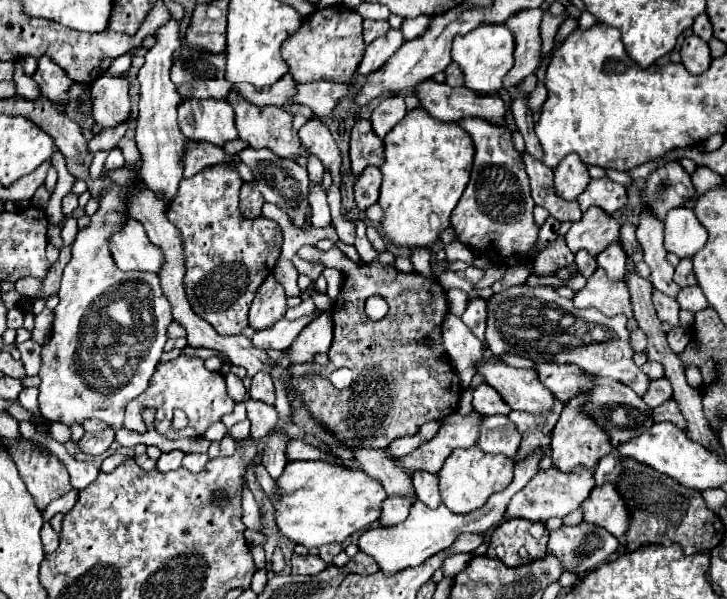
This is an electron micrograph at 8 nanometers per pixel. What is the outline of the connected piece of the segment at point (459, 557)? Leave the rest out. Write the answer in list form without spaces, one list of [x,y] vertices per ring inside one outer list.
[[[456,554],[456,556],[450,556],[450,558],[444,562],[444,566],[442,566],[444,576],[454,578],[458,572],[462,572],[462,570],[468,566],[468,562],[470,562],[472,558],[474,558],[474,554]]]

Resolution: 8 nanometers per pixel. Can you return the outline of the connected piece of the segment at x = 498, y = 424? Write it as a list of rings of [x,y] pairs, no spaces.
[[[482,416],[480,436],[476,442],[484,452],[504,454],[514,458],[520,446],[520,432],[508,416]]]

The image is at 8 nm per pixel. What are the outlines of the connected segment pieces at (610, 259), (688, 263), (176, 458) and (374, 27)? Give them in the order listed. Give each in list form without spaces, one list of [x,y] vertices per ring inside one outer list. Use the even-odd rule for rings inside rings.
[[[610,244],[602,254],[596,256],[598,266],[608,272],[610,280],[622,280],[626,272],[626,254],[620,244]]]
[[[690,258],[680,260],[680,264],[678,264],[676,272],[674,272],[674,282],[678,286],[696,286],[698,284],[696,282],[696,276],[692,272],[692,260]]]
[[[172,450],[172,452],[164,452],[160,458],[158,458],[158,468],[162,472],[170,472],[170,470],[176,470],[182,466],[182,458],[184,458],[184,452],[182,450]]]
[[[364,20],[364,42],[370,44],[376,38],[384,36],[390,30],[390,24],[386,20]]]

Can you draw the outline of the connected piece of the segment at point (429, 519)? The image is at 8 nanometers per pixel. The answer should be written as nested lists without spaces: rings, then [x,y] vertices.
[[[536,452],[536,454],[528,456],[526,460],[522,460],[520,464],[516,464],[512,484],[504,492],[498,492],[498,494],[490,496],[488,502],[482,508],[476,508],[476,512],[454,514],[444,504],[440,504],[436,510],[432,510],[424,502],[416,500],[416,504],[410,508],[410,516],[404,522],[400,522],[400,524],[396,524],[392,528],[374,526],[374,528],[364,530],[364,534],[358,540],[360,552],[372,556],[386,576],[394,576],[396,572],[400,572],[400,570],[404,570],[408,566],[420,566],[430,556],[434,556],[434,554],[442,552],[444,548],[448,548],[456,540],[456,536],[460,536],[464,532],[480,532],[480,534],[484,534],[486,530],[490,530],[490,528],[494,528],[494,526],[498,526],[502,522],[506,506],[512,500],[512,496],[516,492],[520,492],[532,480],[532,476],[538,472],[538,460],[540,460],[540,452]]]

